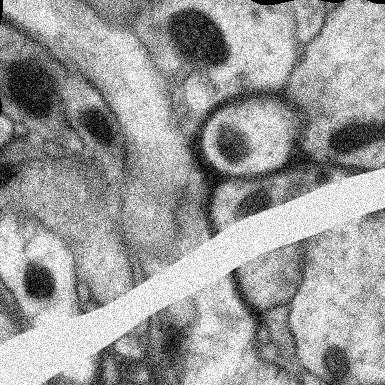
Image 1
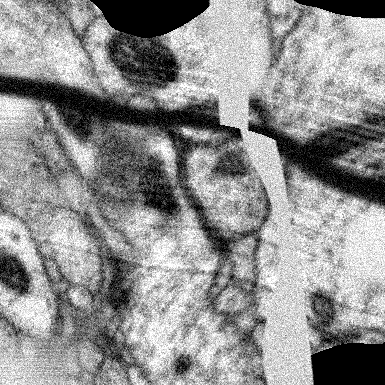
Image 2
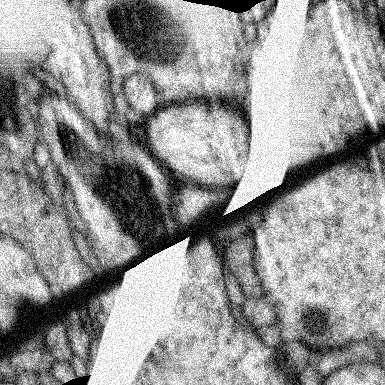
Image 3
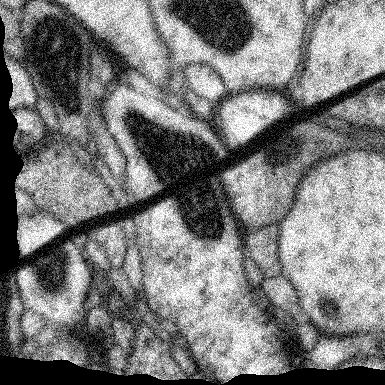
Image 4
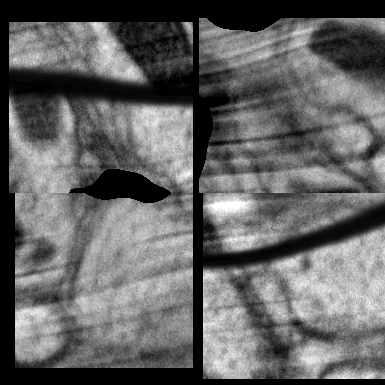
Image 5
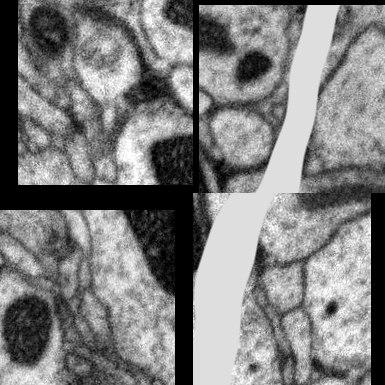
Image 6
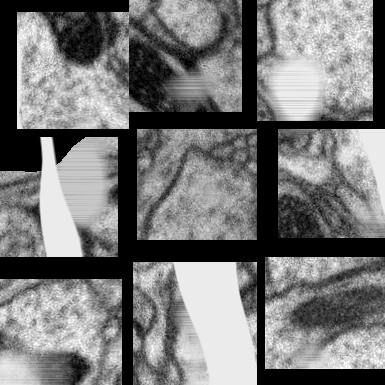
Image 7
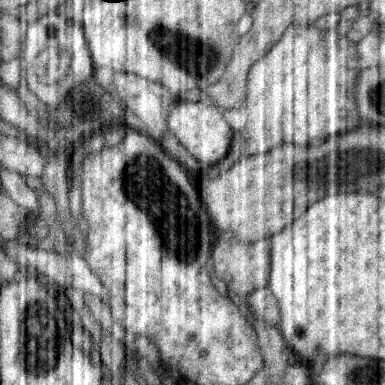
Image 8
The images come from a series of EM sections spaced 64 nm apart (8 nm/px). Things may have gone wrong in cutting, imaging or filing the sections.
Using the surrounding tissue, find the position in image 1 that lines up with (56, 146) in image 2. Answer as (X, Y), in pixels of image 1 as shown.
(95, 171)

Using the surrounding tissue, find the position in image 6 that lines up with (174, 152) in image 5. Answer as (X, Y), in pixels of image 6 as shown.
(167, 358)

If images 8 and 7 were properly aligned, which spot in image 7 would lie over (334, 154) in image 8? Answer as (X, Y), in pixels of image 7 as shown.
(346, 292)

